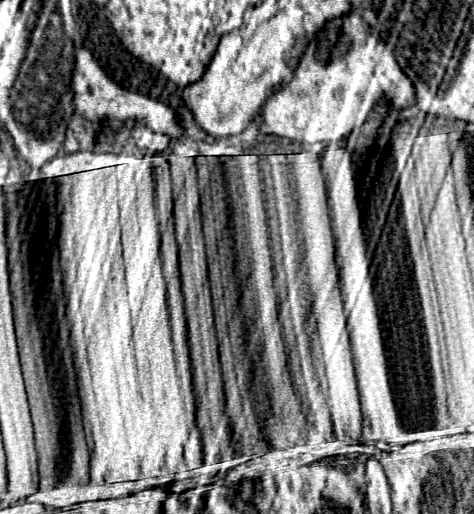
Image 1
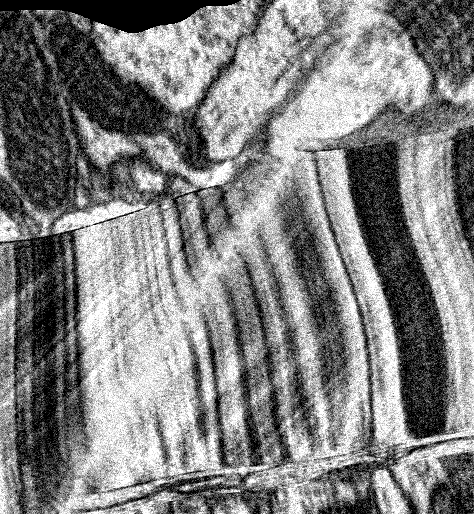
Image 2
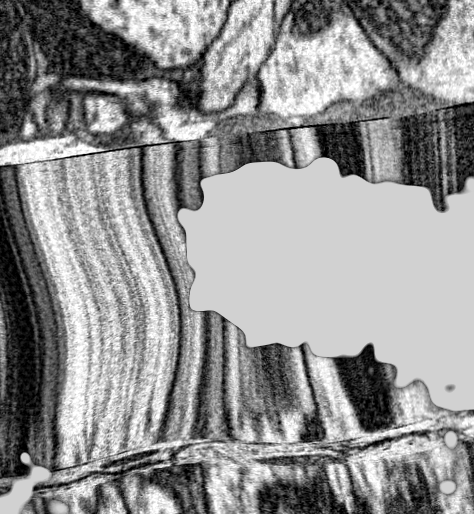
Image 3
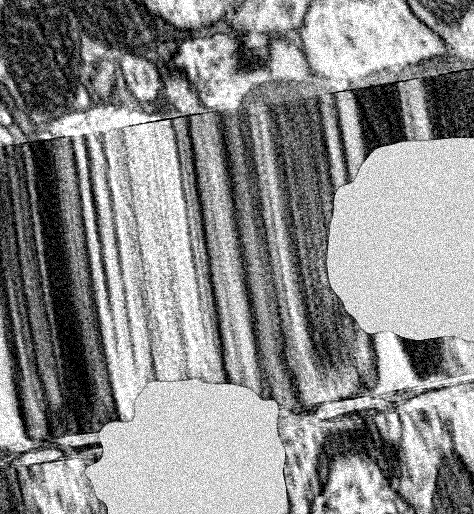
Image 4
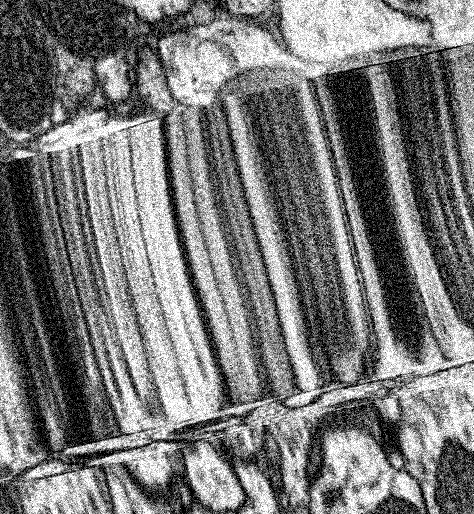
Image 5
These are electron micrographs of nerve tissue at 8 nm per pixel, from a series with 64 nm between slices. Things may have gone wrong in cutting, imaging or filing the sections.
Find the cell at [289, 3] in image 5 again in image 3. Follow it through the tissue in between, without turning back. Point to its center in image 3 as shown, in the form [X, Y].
[316, 58]

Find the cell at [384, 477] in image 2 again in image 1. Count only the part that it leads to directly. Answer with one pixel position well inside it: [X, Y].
[379, 490]

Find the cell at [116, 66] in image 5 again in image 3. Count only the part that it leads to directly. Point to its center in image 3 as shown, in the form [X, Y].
[105, 115]

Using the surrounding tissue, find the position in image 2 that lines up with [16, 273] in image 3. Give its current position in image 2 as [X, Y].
[53, 318]

